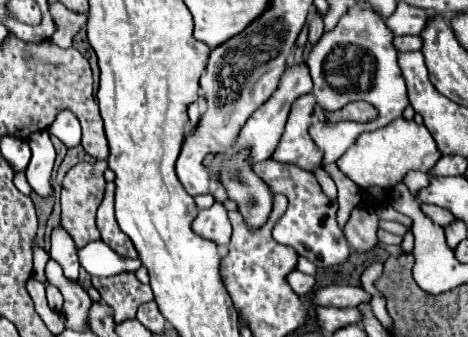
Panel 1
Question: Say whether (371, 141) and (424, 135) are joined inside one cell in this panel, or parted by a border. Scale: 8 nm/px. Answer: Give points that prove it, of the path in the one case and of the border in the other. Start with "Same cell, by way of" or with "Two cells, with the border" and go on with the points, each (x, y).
Same cell, by way of (388, 142)

